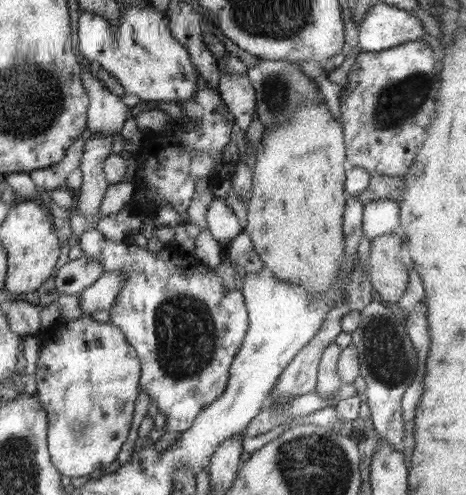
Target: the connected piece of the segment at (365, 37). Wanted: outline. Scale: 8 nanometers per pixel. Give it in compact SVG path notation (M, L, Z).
M383 2L370 7L357 26L358 42L364 52L380 52L405 42L422 40L425 33L414 11Z

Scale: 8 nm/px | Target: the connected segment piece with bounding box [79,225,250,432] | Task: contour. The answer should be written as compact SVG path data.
M91 225L79 237L79 244L84 255L98 260L105 272L125 270L127 282L110 310L108 322L120 324L120 328L128 332L128 340L132 340L132 348L136 348L142 361L139 387L146 391L151 401L157 402L158 412L166 415L165 427L176 432L188 430L200 412L218 400L227 388L231 365L250 327L246 298L238 289L226 288L215 269L204 265L194 254L182 252L174 243L153 254L146 248L139 248L131 239L110 242Z

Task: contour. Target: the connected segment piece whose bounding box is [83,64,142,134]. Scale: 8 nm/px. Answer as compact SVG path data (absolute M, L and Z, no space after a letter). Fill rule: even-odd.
M88 64L84 67L83 78L90 96L88 130L92 133L120 134L126 119L131 115L138 115L142 106L125 105L119 96L112 94L90 71Z

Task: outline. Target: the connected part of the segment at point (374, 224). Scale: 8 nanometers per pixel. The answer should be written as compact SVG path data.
M380 199L364 205L364 235L370 241L378 236L398 233L399 226L398 201Z

